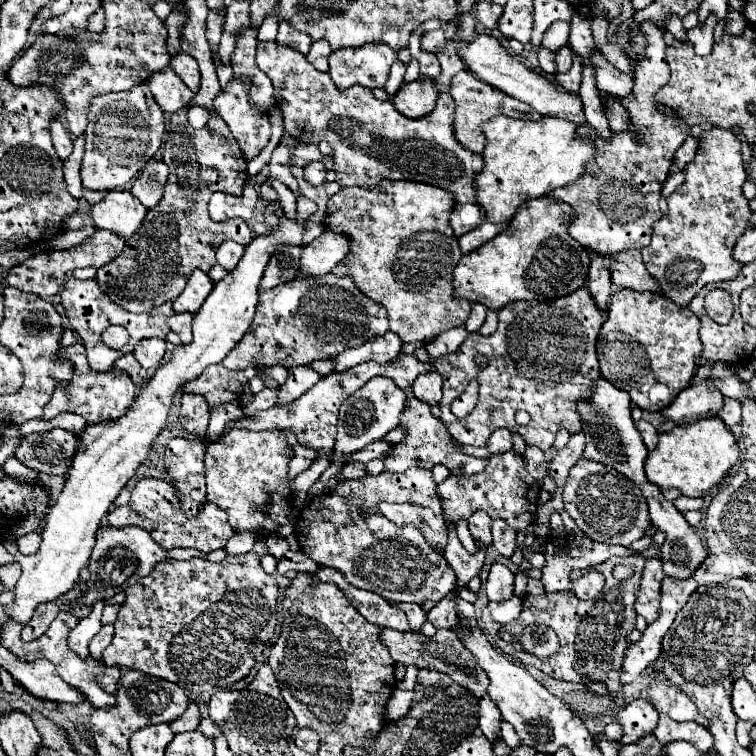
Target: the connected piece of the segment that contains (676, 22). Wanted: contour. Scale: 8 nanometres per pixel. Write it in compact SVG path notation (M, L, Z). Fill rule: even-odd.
M670 15L670 17L666 19L666 29L668 29L668 31L670 31L678 41L684 41L684 39L686 39L686 29L684 29L680 17Z

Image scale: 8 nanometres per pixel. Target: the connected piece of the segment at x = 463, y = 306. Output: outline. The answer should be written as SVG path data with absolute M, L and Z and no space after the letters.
M380 181L376 187L346 187L328 201L328 211L324 225L332 231L346 233L352 239L350 253L344 261L332 269L336 275L352 275L358 289L366 293L372 301L380 303L388 311L390 331L398 333L404 343L412 341L432 341L438 333L460 327L470 315L470 301L460 301L454 297L452 271L458 265L462 253L452 229L448 229L448 219L456 201L450 191L418 183L418 181Z

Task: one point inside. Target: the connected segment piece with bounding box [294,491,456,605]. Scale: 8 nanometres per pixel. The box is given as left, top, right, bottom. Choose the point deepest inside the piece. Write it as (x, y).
(397, 562)

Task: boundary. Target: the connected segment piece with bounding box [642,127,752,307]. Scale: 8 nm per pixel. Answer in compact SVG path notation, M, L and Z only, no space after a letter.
M714 127L710 131L702 131L698 153L692 163L684 169L684 183L670 195L668 199L668 215L662 217L652 229L652 241L642 249L646 269L660 281L660 291L664 297L672 299L680 307L688 307L692 297L700 293L700 289L708 283L730 281L736 279L742 271L742 263L734 259L732 249L738 237L744 233L746 223L752 215L748 199L742 195L742 185L746 181L746 171L740 157L740 139L722 127Z

